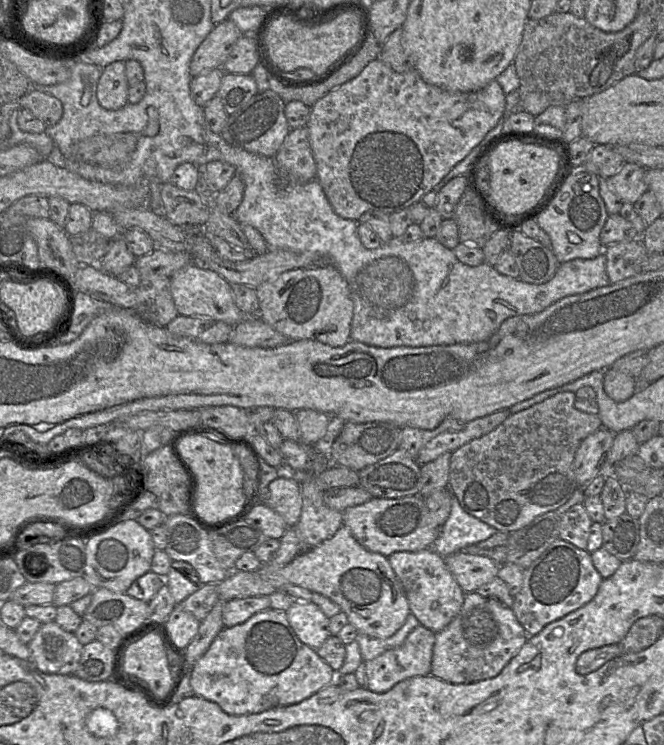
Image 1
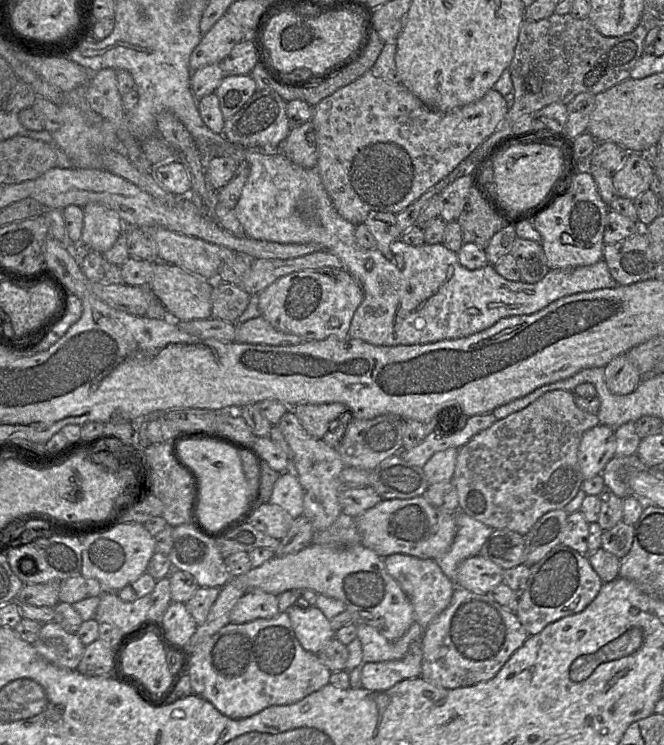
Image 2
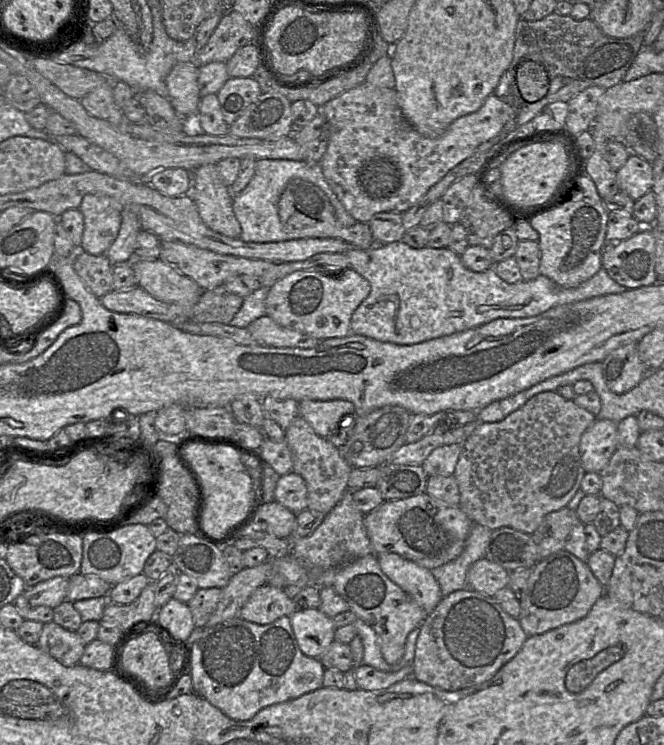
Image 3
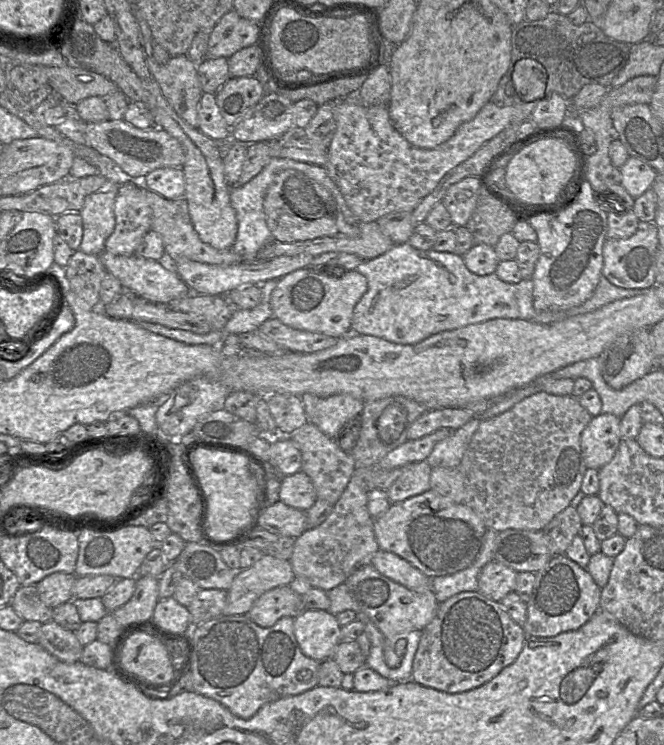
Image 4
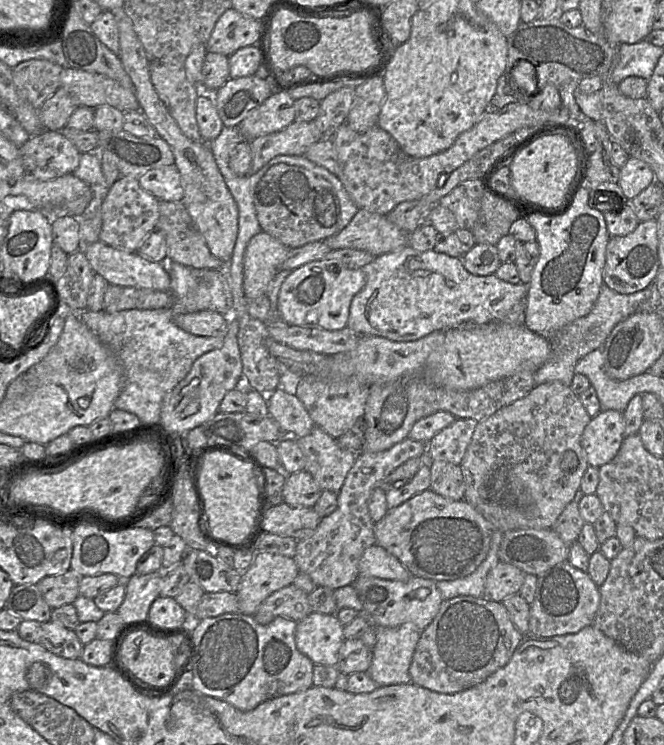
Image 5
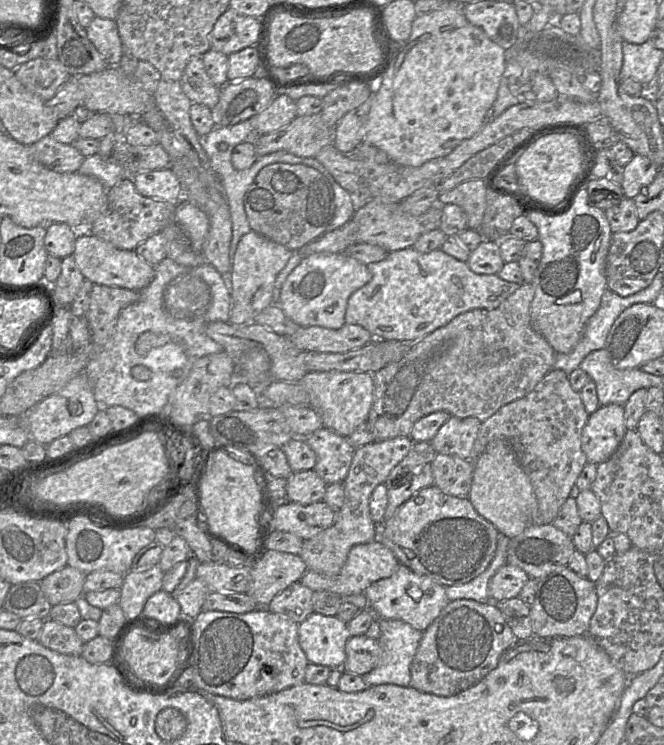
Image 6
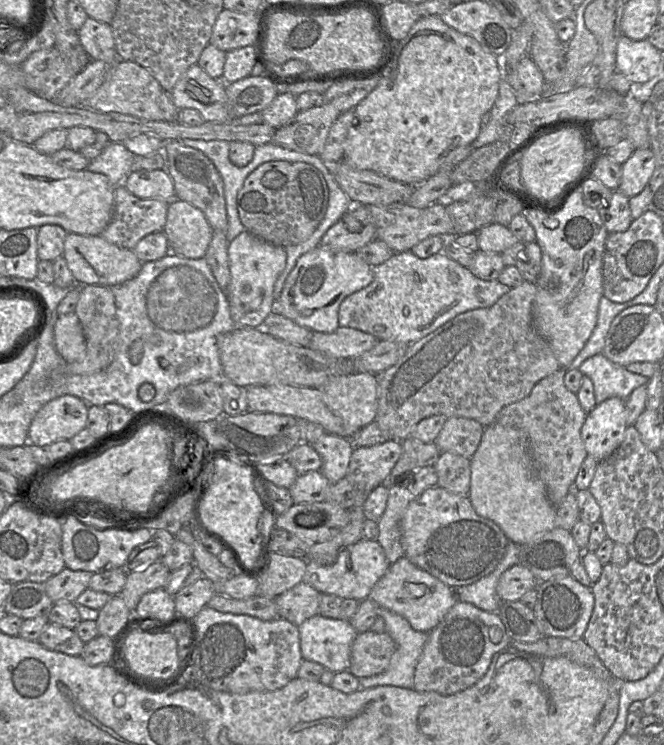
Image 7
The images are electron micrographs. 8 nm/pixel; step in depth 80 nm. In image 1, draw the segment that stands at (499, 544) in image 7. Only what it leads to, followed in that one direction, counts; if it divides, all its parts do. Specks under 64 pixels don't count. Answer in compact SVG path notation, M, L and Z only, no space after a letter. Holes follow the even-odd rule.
M409 496L397 499L385 499L372 497L369 501L343 511L343 526L347 527L356 540L371 552L379 553L383 556L390 556L394 552L407 551L417 552L432 548L438 537L440 528L434 527L429 510L423 498L419 496Z

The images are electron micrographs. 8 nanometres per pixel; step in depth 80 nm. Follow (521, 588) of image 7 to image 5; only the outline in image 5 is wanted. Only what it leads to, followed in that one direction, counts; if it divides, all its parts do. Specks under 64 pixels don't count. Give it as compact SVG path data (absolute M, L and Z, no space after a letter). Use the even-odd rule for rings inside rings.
M499 562L487 574L485 597L502 603L507 597L519 592L525 575L521 569L514 565Z

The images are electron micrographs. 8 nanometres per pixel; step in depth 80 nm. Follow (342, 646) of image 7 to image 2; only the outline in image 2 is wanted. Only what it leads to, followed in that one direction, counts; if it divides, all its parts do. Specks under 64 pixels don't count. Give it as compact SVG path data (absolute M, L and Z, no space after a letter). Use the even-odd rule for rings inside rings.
M315 605L307 608L292 606L287 613L296 638L302 647L309 652L319 653L335 635L330 620Z

